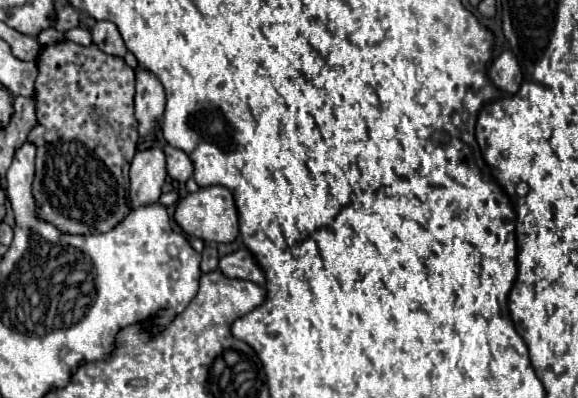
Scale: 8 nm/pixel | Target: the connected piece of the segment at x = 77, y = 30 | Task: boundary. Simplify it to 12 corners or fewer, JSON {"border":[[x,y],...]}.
{"border":[[83,27],[63,33],[67,41],[89,45],[91,33]]}

